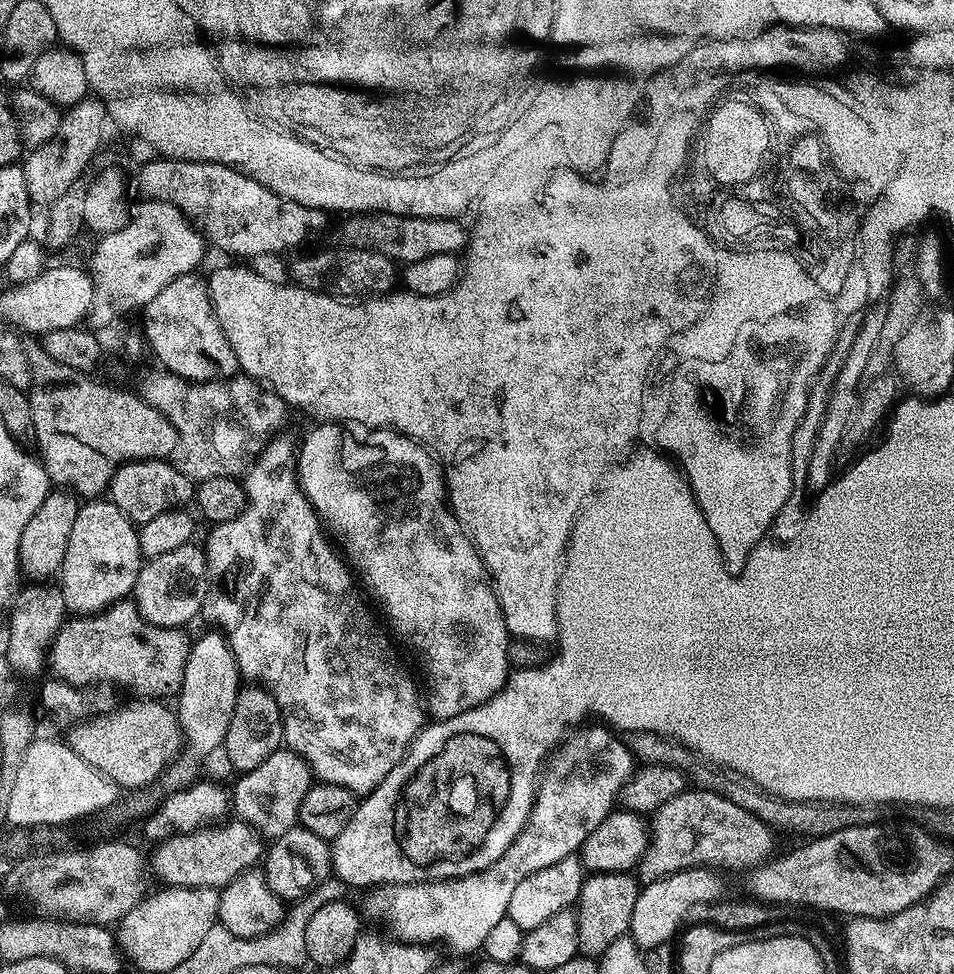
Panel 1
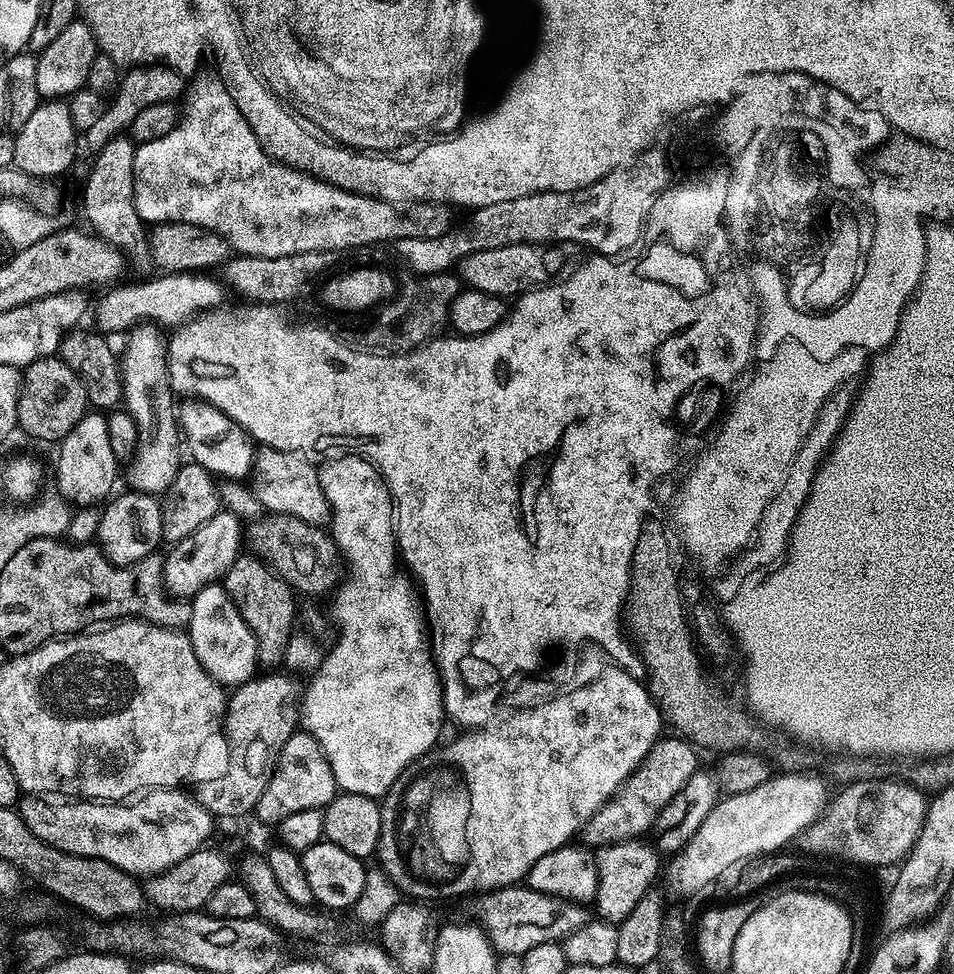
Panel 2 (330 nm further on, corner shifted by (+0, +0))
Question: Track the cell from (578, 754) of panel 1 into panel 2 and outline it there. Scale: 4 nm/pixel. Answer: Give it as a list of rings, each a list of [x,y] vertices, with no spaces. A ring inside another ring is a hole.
[[[683,738],[676,740],[660,740],[651,745],[646,758],[624,779],[619,790],[612,795],[600,809],[585,822],[582,829],[583,843],[588,846],[621,844],[627,840],[643,837],[658,818],[658,814],[690,782],[692,775],[698,771],[696,764],[697,749]]]

